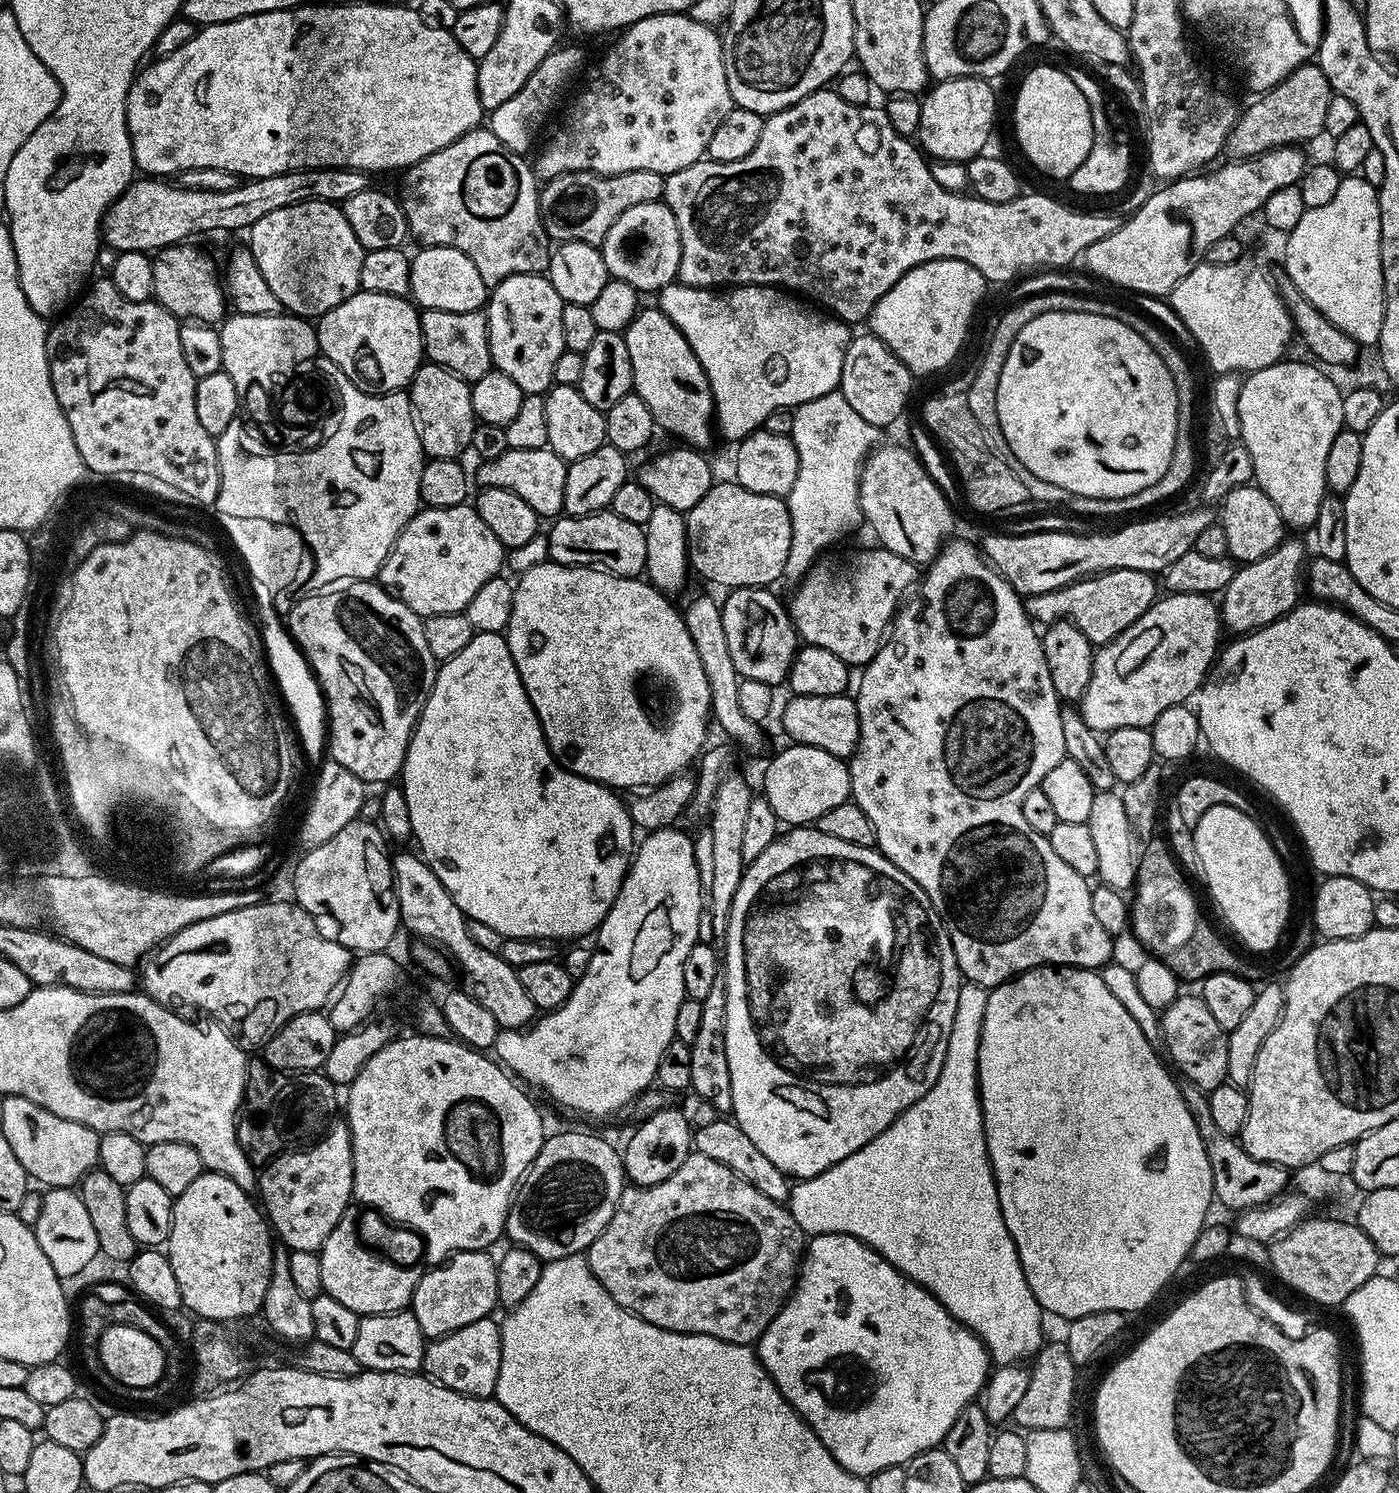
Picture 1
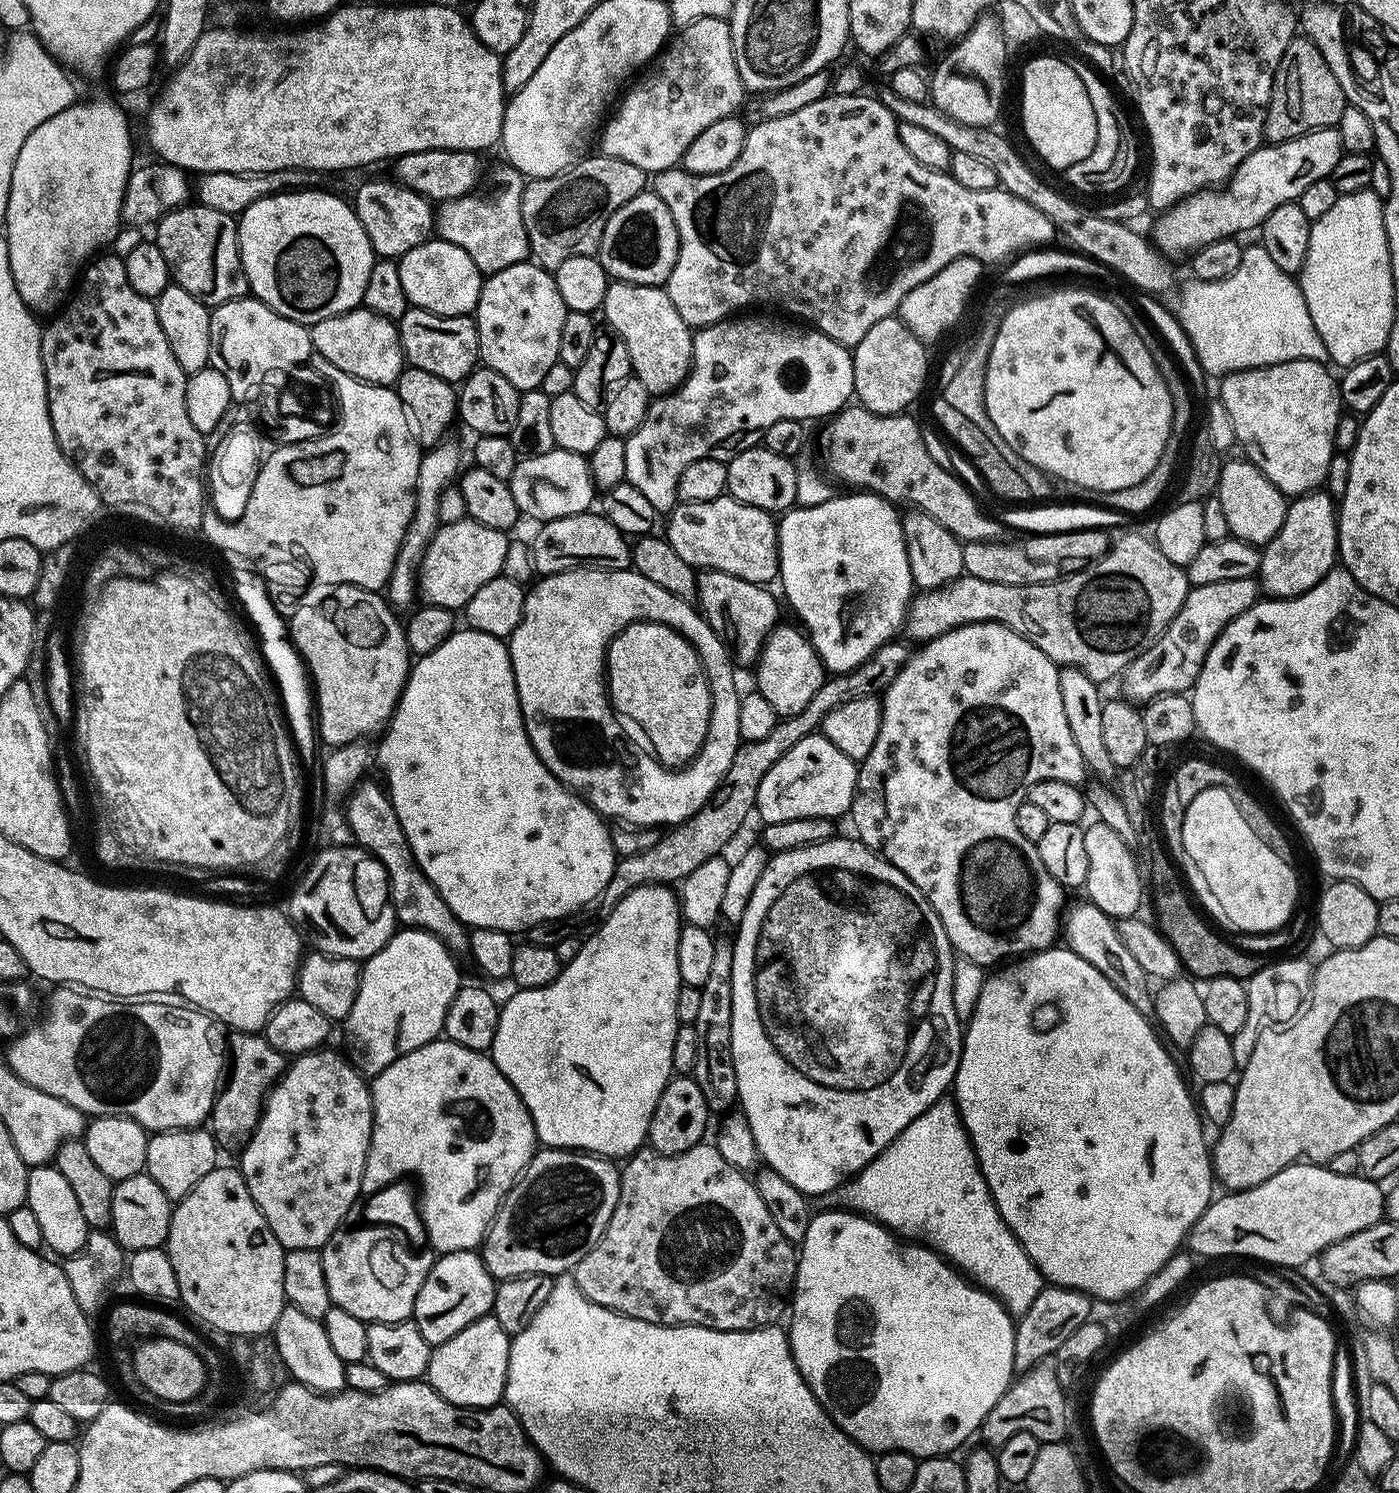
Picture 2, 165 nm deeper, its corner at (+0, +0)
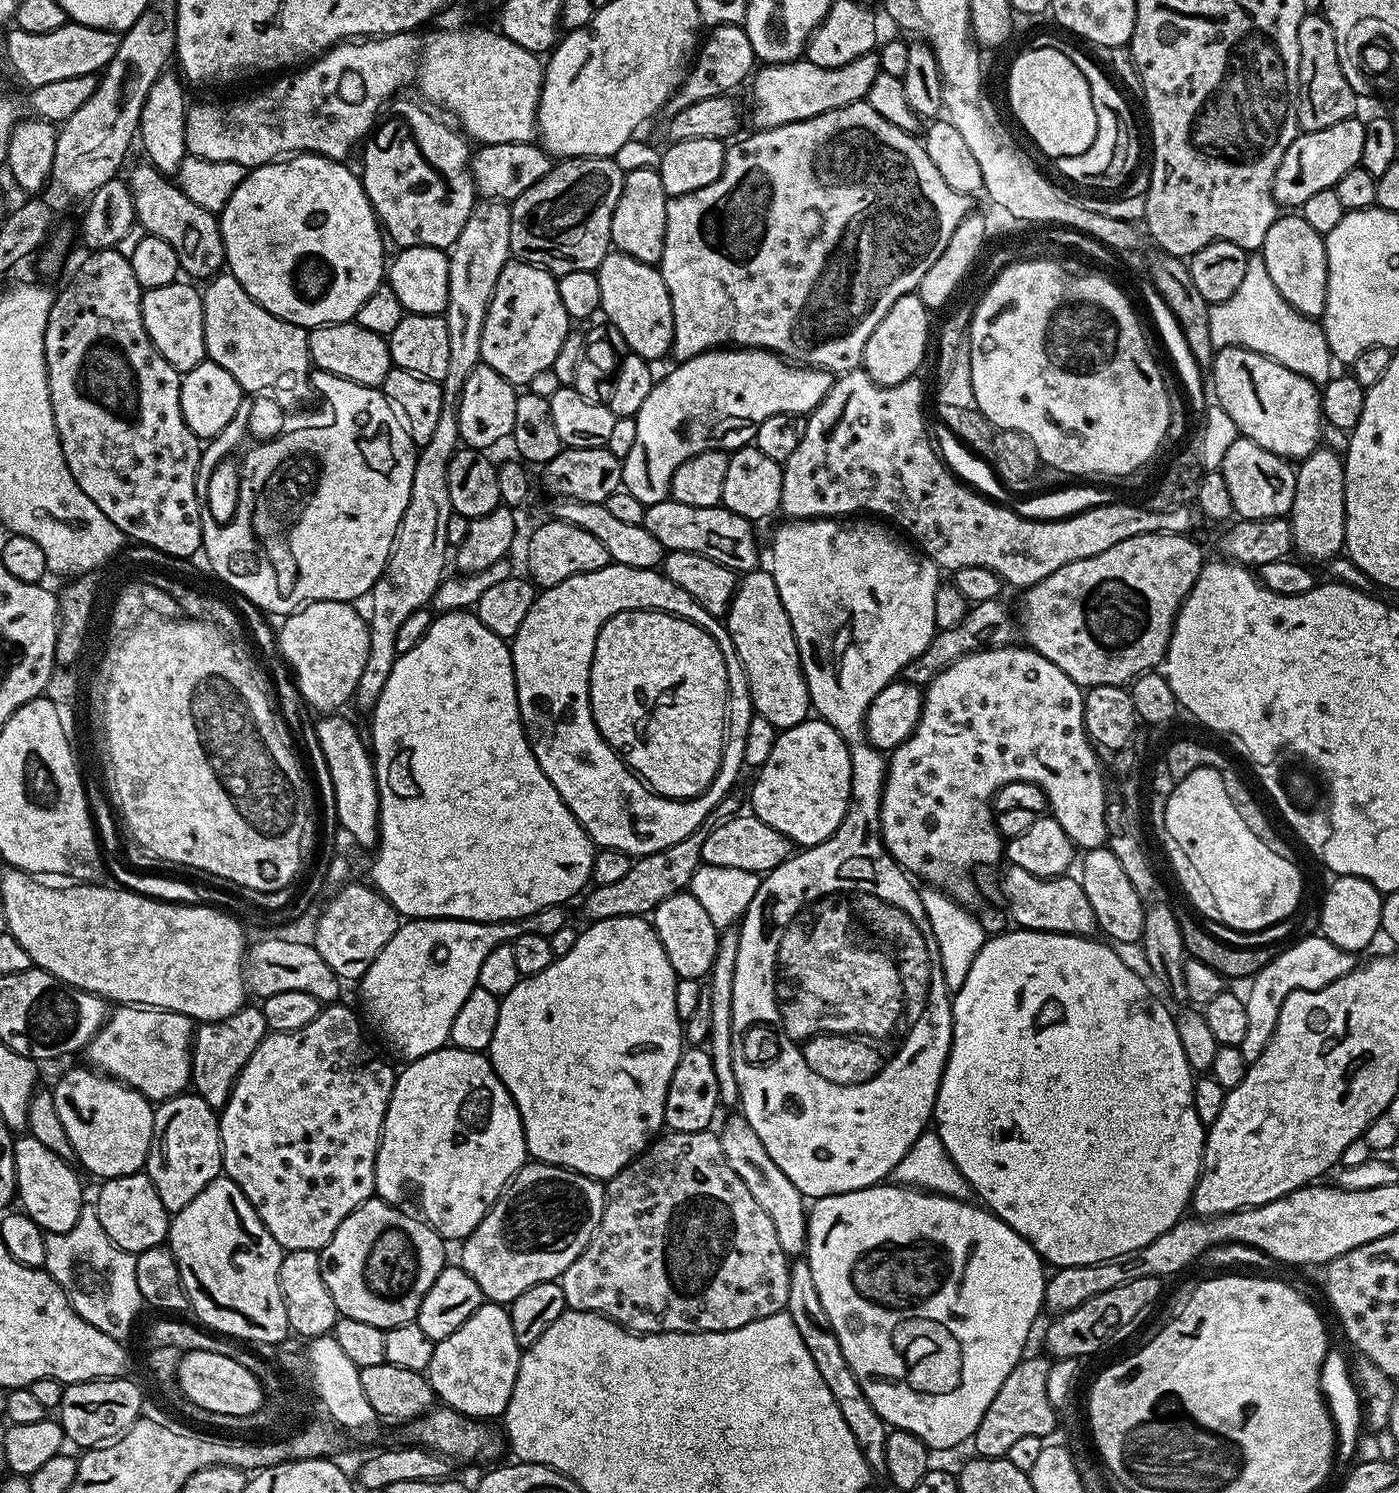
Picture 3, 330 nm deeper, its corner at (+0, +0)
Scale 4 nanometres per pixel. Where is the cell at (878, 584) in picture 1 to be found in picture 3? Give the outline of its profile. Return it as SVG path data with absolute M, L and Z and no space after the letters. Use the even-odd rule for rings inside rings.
M1151 532L1138 538L1126 538L1094 558L1082 558L1054 570L1050 578L1042 578L1034 586L1023 589L1018 624L1027 647L1042 658L1054 662L1066 674L1087 690L1094 686L1124 686L1144 672L1153 671L1168 653L1176 612L1188 597L1198 574L1206 563L1206 555L1188 534L1175 536L1169 532Z

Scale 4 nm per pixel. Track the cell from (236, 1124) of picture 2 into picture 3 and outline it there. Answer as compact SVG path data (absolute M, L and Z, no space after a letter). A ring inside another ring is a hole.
M245 1006L221 1020L203 1021L195 1029L192 1038L190 1084L195 1095L202 1097L214 1109L223 1108L230 1098L238 1074L246 1066L246 1062L250 1062L250 1054L258 1050L269 1031L264 1009L260 1006Z

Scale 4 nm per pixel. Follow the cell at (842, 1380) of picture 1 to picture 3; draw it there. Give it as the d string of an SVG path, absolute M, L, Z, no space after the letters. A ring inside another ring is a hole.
M881 1182L874 1188L813 1199L806 1212L806 1259L810 1274L814 1274L818 1298L822 1298L826 1318L830 1318L830 1326L842 1346L842 1354L846 1354L846 1362L850 1362L850 1370L854 1370L854 1378L858 1378L858 1386L862 1386L862 1394L870 1398L870 1406L878 1410L889 1429L914 1434L930 1450L956 1448L971 1441L978 1430L978 1422L982 1422L982 1414L986 1414L986 1406L990 1406L990 1402L994 1402L994 1394L1002 1390L1006 1374L1010 1374L1010 1370L1014 1370L1016 1363L1025 1355L1028 1335L1044 1308L1045 1261L1040 1259L1026 1238L1019 1236L987 1207L968 1203L967 1199L955 1200L952 1196L938 1196L934 1192L895 1182Z

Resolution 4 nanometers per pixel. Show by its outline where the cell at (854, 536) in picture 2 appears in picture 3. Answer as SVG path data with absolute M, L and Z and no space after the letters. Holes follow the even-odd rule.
M876 518L788 520L777 530L776 537L772 540L772 565L770 565L770 571L780 591L782 606L786 606L786 614L790 618L790 626L794 630L794 638L798 642L798 654L800 655L800 662L804 670L804 677L806 678L806 686L808 687L811 707L815 709L815 715L819 717L819 719L825 720L830 726L834 726L836 733L844 737L844 742L850 749L850 766L852 767L853 782L850 807L848 813L842 818L841 825L830 834L828 840L823 841L821 844L805 847L803 850L797 851L795 854L789 856L786 862L779 864L773 872L767 873L767 875L757 883L754 902L748 904L748 908L744 912L744 918L738 925L740 929L740 941L738 942L738 966L734 970L734 1022L732 1023L734 1078L738 1078L738 1086L740 1087L740 1102L738 1108L746 1118L746 1121L750 1122L750 1126L754 1128L758 1137L761 1138L762 1146L766 1146L767 1154L770 1154L770 1157L778 1164L778 1170L782 1170L783 1174L786 1174L786 1178L790 1178L790 1181L797 1187L804 1198L819 1198L822 1196L842 1194L843 1192L862 1190L863 1188L874 1188L877 1184L887 1181L889 1177L895 1173L898 1162L902 1162L902 1158L908 1153L910 1146L914 1146L914 1142L929 1127L930 1121L932 1120L932 1111L936 1105L938 1086L940 1085L940 1079L942 1078L944 1067L948 1061L948 1050L950 1047L950 993L946 986L946 982L940 977L940 955L938 954L938 946L932 942L930 922L924 919L926 910L920 901L917 885L914 886L911 884L913 881L910 879L909 873L903 871L900 865L895 863L892 857L884 851L884 842L880 839L878 809L880 807L880 799L882 798L882 785L884 782L884 773L886 771L886 756L880 749L868 743L867 739L863 736L864 726L862 721L866 718L866 714L870 710L870 702L884 689L885 684L892 683L893 680L897 679L897 677L903 673L904 665L909 664L914 658L918 658L918 654L922 654L922 650L926 650L926 646L930 646L930 642L934 635L934 625L932 623L932 598L942 583L942 577L940 577L940 575L942 575L941 569L934 566L932 561L929 560L923 552L913 547L903 535L895 534L896 536L892 536L891 531L893 532L893 529L889 527L887 523L881 523L881 521Z

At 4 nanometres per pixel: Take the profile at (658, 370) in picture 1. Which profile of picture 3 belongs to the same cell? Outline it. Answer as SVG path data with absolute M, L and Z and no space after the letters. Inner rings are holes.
M609 250L595 271L600 291L600 308L608 315L608 323L622 334L628 352L649 362L657 362L671 353L674 340L674 314L666 282L659 267L638 262L630 254Z

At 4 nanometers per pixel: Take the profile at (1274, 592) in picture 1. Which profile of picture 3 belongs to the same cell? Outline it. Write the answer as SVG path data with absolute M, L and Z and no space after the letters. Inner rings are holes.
M1321 446L1299 461L1296 468L1296 489L1290 513L1292 547L1305 561L1327 562L1341 555L1346 534L1344 517L1344 461L1341 453Z

